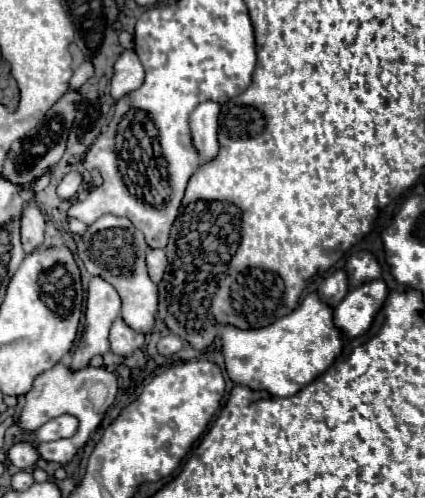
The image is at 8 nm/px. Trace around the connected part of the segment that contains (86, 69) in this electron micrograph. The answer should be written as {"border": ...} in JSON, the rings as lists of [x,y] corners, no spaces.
{"border":[[[86,60],[86,62],[82,62],[80,66],[78,66],[78,70],[74,72],[74,76],[72,76],[72,80],[70,80],[70,88],[80,88],[88,78],[92,78],[94,76],[94,64],[92,64],[92,60]]]}

